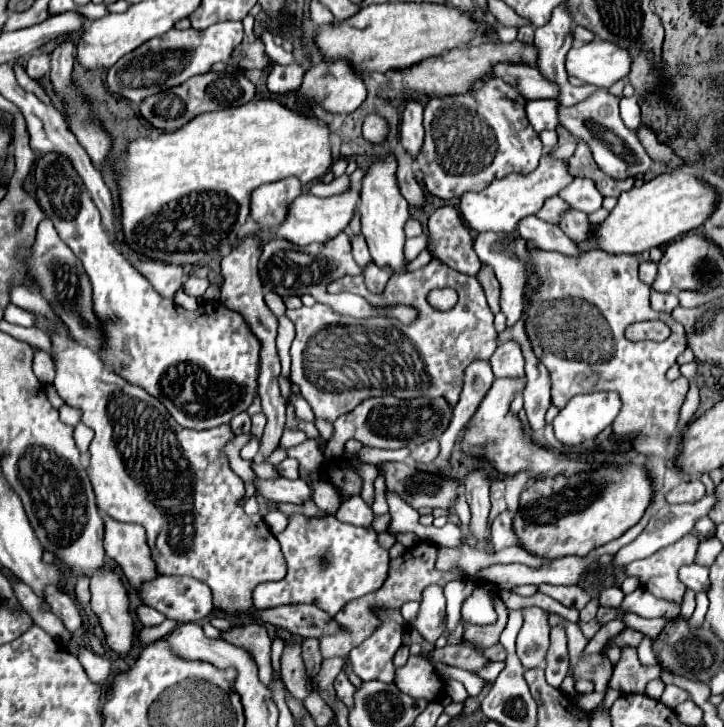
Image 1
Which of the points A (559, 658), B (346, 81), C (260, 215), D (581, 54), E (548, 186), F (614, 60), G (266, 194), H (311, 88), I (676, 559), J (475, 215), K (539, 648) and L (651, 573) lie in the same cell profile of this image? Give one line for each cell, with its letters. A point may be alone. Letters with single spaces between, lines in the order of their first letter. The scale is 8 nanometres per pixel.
A
B H
C G
D F
E J
I L
K

